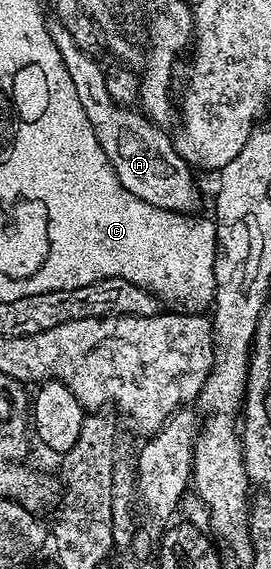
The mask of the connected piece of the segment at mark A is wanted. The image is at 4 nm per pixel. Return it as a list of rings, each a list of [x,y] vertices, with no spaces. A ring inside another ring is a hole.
[[[55,21],[50,24],[49,30],[65,61],[65,69],[69,69],[73,89],[77,89],[77,97],[81,97],[85,117],[89,117],[89,125],[93,125],[97,141],[101,149],[105,149],[105,157],[109,157],[109,165],[113,165],[113,173],[117,173],[117,181],[121,181],[121,185],[129,189],[133,197],[141,197],[141,201],[149,201],[149,205],[166,211],[194,212],[194,207],[199,203],[196,172],[177,153],[174,138],[170,134],[166,135],[163,132],[166,130],[147,118],[142,110],[115,102],[109,93],[107,71],[99,68],[98,61],[90,59],[79,48],[82,47],[80,40],[71,36],[67,26]]]

